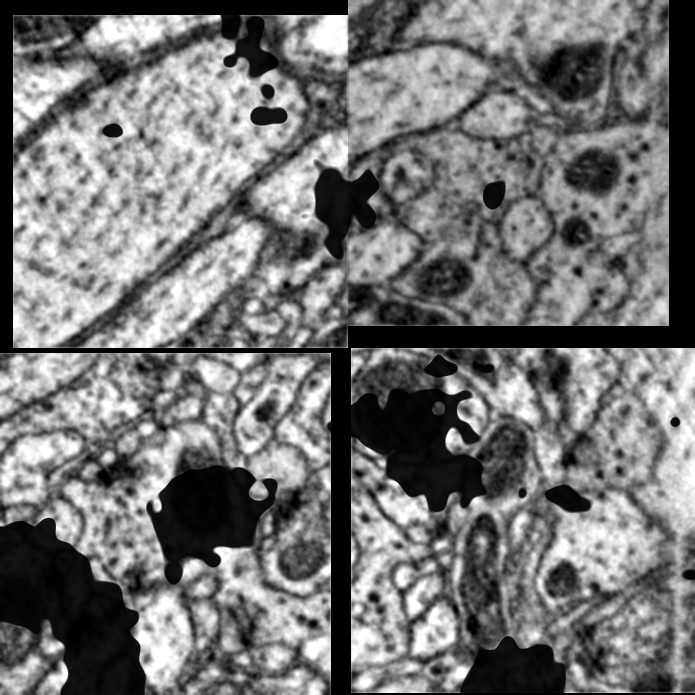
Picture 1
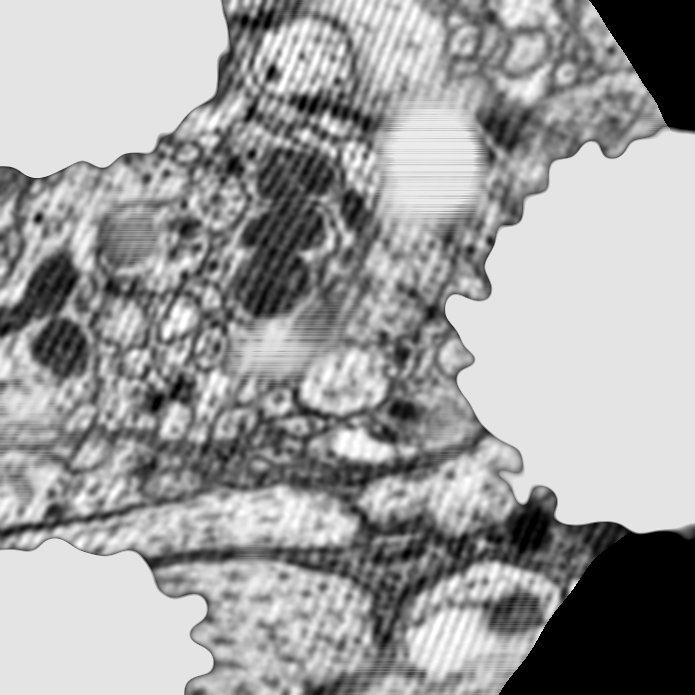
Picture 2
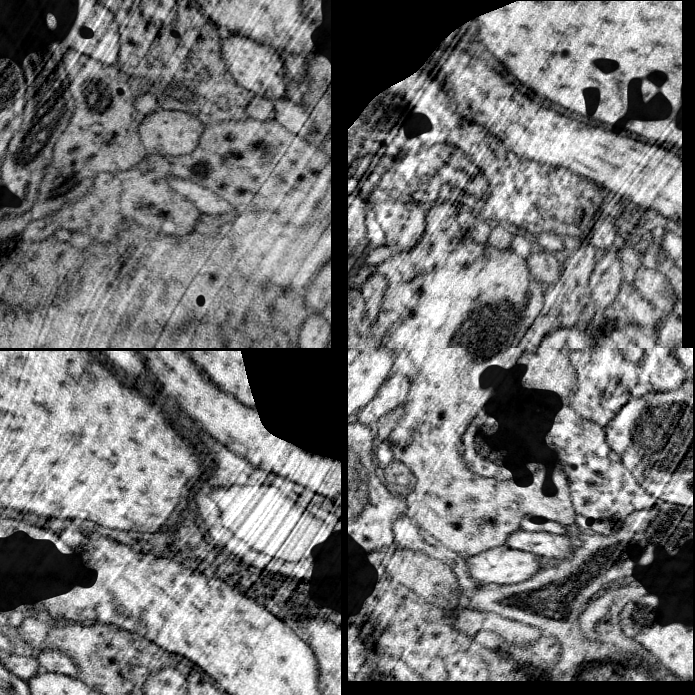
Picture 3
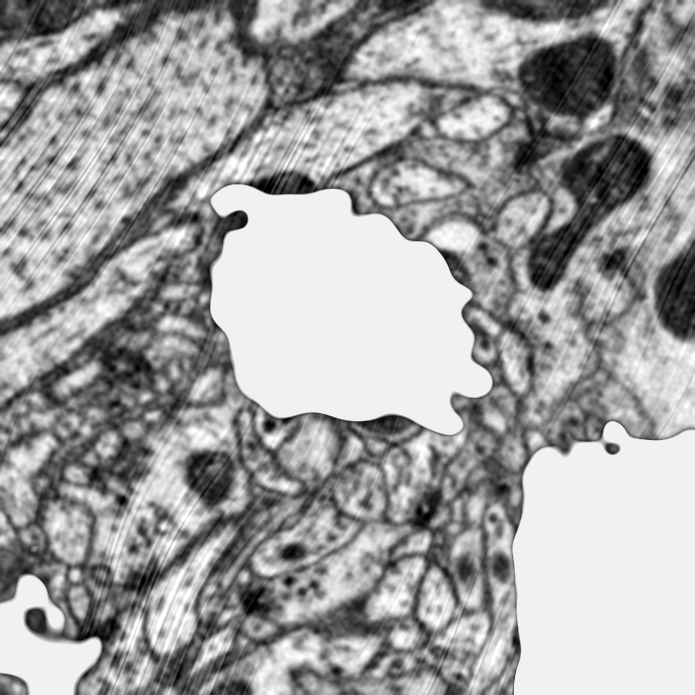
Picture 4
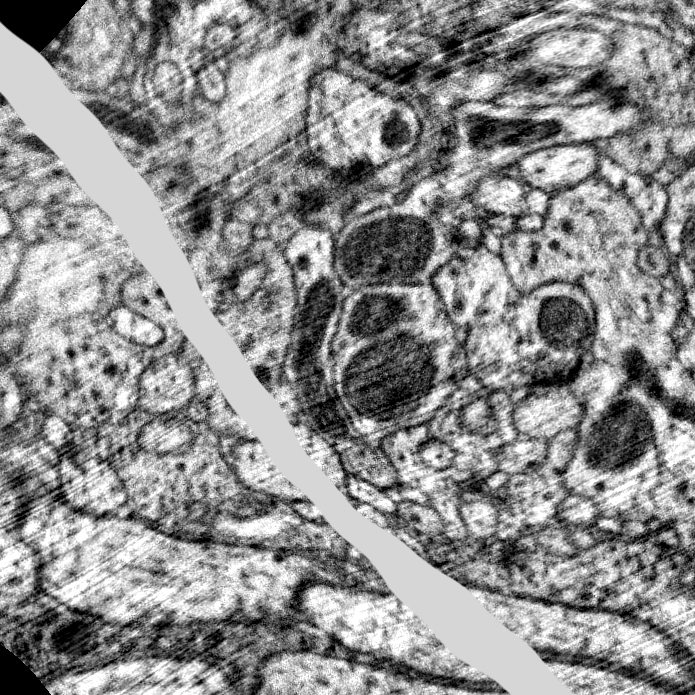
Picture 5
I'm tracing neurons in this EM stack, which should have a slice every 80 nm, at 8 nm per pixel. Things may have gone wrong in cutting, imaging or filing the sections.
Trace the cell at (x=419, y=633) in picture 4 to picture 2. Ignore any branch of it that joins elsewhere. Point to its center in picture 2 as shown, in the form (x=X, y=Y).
(x=23, y=355)

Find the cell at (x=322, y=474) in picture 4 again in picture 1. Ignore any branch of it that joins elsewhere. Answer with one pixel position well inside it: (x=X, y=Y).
(x=278, y=468)

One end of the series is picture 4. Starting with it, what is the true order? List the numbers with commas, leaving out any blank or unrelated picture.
4, 1, 3, 5, 2

